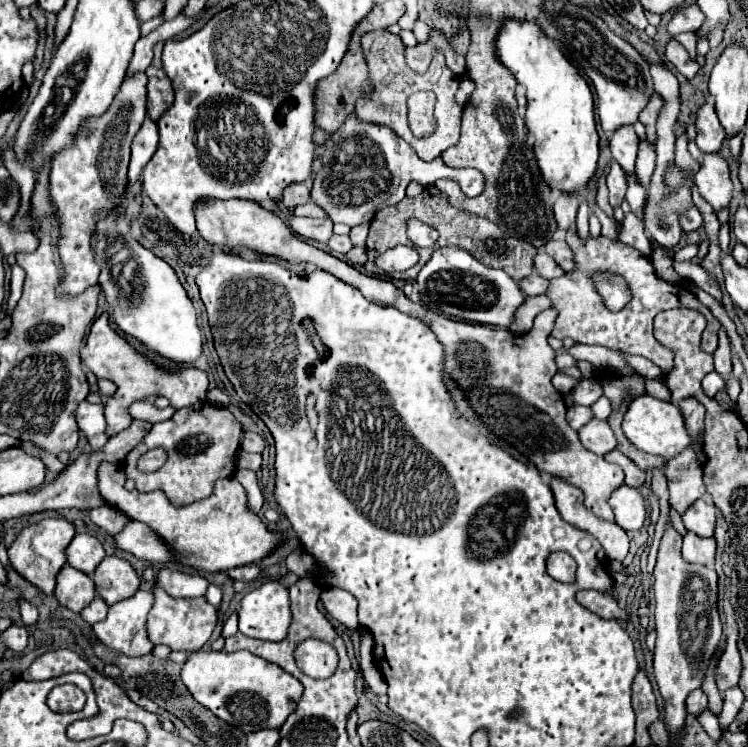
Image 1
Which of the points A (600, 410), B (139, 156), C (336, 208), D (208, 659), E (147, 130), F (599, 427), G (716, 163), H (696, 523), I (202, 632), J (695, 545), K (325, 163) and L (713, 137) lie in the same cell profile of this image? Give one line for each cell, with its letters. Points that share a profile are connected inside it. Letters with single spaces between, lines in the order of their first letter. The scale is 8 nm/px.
A
B E
C K
D
F
G
H
I
J
L

